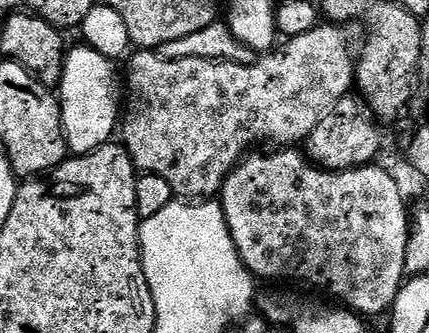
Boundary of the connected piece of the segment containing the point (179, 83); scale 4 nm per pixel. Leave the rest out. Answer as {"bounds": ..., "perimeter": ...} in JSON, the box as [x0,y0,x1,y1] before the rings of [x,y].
{"bounds":[121,21,361,201],"perimeter":[[[330,21],[320,22],[313,30],[300,35],[290,36],[283,48],[272,50],[270,53],[259,57],[253,64],[239,64],[229,60],[202,59],[201,57],[189,57],[188,59],[168,59],[166,54],[155,49],[139,49],[130,56],[131,64],[127,67],[127,81],[125,77],[125,114],[121,119],[121,142],[127,148],[129,157],[135,163],[136,172],[165,177],[169,185],[175,190],[176,196],[183,201],[207,201],[218,196],[223,189],[223,183],[229,177],[234,167],[243,162],[245,156],[258,143],[267,143],[270,139],[276,139],[279,145],[302,144],[329,117],[333,105],[337,101],[348,98],[350,89],[355,83],[355,65],[357,62],[357,48],[361,43],[361,35],[355,32],[356,28],[351,25],[340,25]]]}

